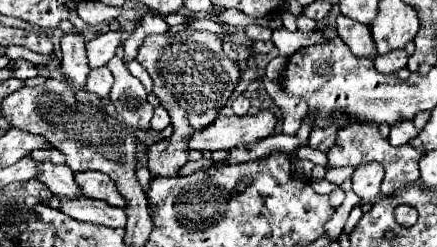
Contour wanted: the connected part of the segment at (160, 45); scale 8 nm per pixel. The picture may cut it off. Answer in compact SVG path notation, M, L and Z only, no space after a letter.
M181 30L181 32L165 32L165 34L147 36L139 48L137 62L151 74L153 84L155 84L153 94L161 100L161 106L169 112L171 126L173 126L173 134L167 140L153 144L149 148L147 168L151 172L151 176L177 176L179 170L187 162L187 148L183 148L183 140L187 140L187 136L191 136L193 130L205 128L207 124L211 124L211 120L215 120L215 116L219 116L217 108L225 106L225 102L229 100L231 92L235 90L235 86L239 82L239 68L235 66L233 60L229 60L223 54L221 40L217 34L199 32L199 30Z

